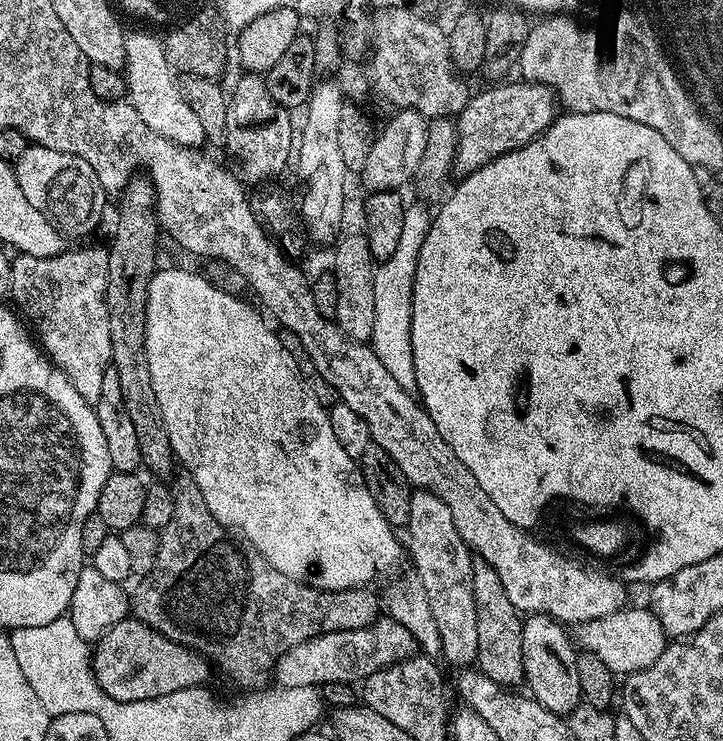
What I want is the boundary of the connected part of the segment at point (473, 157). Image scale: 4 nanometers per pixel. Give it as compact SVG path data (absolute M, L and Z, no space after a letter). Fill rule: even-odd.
M500 82L488 86L485 92L469 95L466 106L460 115L455 117L456 147L455 171L467 174L494 162L507 152L526 146L550 127L558 115L556 93L550 91L545 84L519 82L508 84Z

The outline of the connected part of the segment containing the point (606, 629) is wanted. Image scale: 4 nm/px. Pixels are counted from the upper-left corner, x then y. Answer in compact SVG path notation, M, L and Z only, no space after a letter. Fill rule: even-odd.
M632 607L621 608L606 620L579 625L574 632L575 643L583 651L598 654L598 658L602 658L602 662L606 662L606 666L610 666L610 670L617 674L637 672L646 670L646 666L654 666L654 662L662 658L664 649L670 643L670 637L664 633L662 622L652 613L651 607Z

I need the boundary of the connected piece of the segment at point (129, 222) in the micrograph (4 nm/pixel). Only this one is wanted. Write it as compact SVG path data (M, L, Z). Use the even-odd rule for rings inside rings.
M136 178L119 193L118 200L120 200L120 213L116 216L112 244L107 245L106 302L110 318L112 367L118 370L118 386L122 386L122 402L126 402L126 414L130 414L130 422L138 434L141 465L145 469L148 467L156 475L153 477L168 478L173 475L178 461L172 454L170 438L164 429L158 398L154 398L154 382L150 378L144 341L148 283L158 267L156 235L161 235L162 232L155 213L156 191L152 189L147 179Z

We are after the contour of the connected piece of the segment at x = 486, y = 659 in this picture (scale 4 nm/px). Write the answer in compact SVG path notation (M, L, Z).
M480 562L472 569L472 589L474 590L474 610L478 618L478 654L474 664L485 680L492 680L501 686L520 684L524 678L522 666L522 630L524 620L517 612L514 602L506 598L498 574L489 564Z

